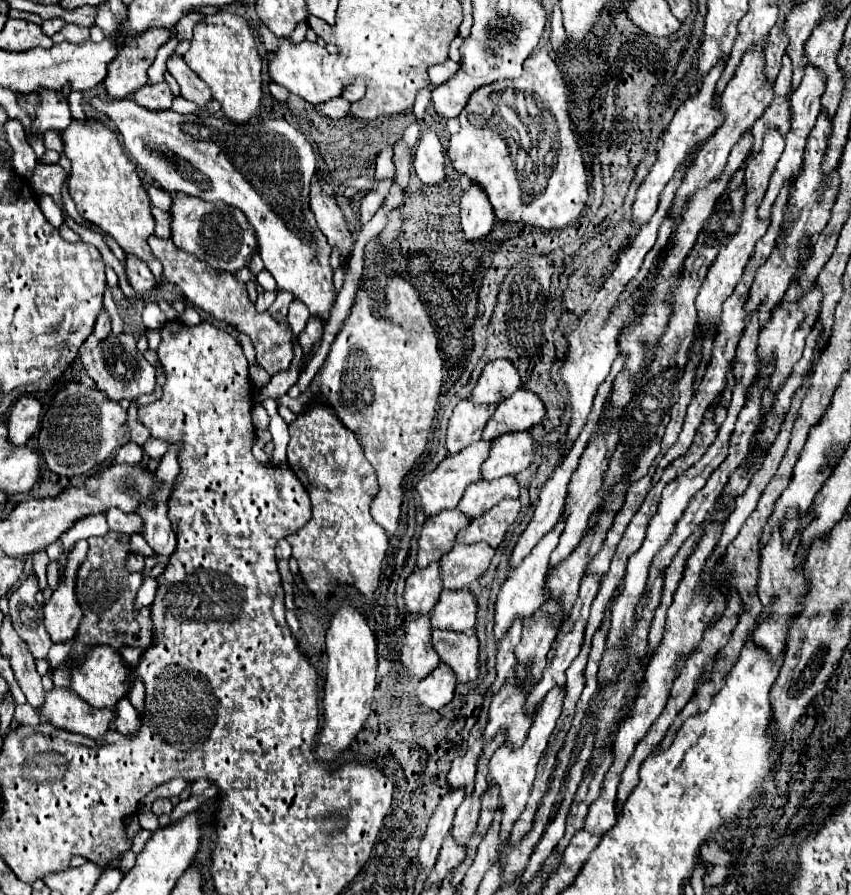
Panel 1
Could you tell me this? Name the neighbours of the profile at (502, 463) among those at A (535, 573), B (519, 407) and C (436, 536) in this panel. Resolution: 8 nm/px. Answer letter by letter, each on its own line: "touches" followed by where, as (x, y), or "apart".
A: apart
B: touches (508, 432)
C: apart

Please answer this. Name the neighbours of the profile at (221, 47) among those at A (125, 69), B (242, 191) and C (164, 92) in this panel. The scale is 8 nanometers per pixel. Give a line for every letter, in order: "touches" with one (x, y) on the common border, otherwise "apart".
A: apart
B: touches (242, 123)
C: apart

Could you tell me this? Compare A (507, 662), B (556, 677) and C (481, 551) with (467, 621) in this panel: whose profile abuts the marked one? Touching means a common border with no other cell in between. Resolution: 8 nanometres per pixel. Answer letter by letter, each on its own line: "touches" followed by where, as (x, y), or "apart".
A: apart
B: apart
C: touches (455, 589)

